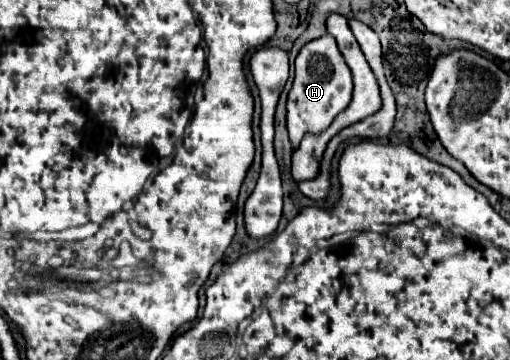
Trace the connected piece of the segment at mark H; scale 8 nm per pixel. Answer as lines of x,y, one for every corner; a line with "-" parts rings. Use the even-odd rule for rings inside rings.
322,35
302,47
294,61
294,81
286,99
286,129
292,149
296,149
306,133
320,133
328,129
334,117
352,101
352,71
332,35

